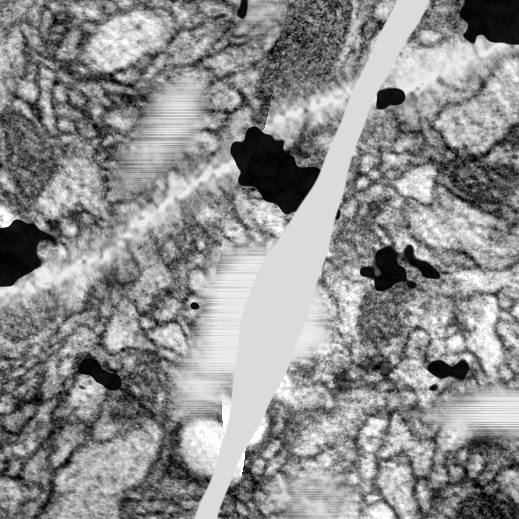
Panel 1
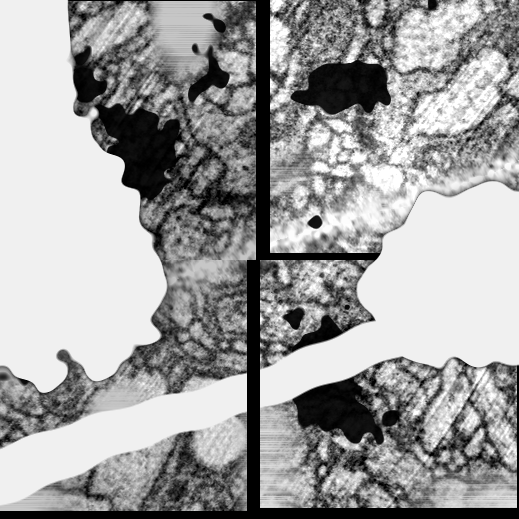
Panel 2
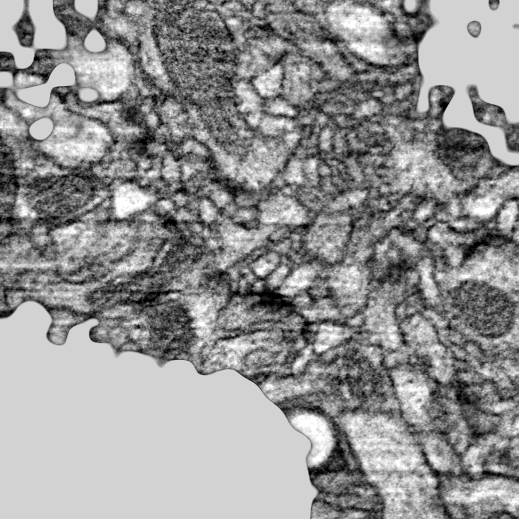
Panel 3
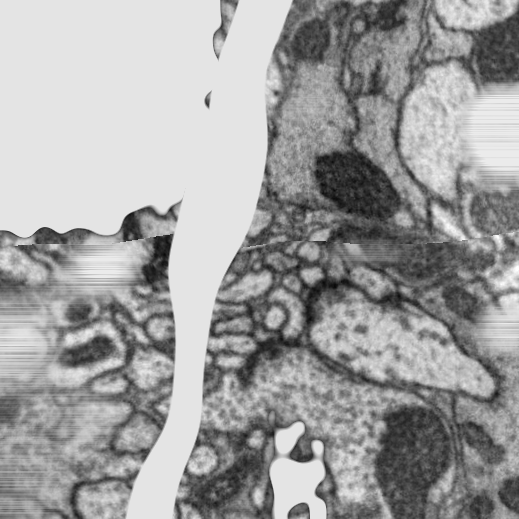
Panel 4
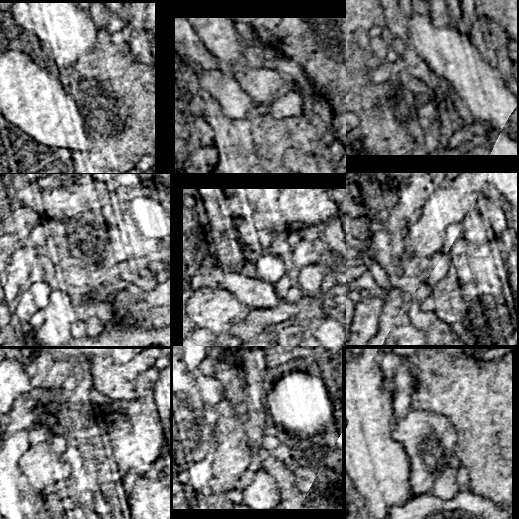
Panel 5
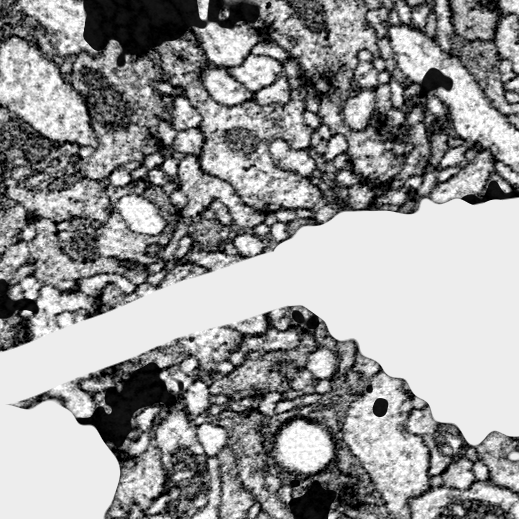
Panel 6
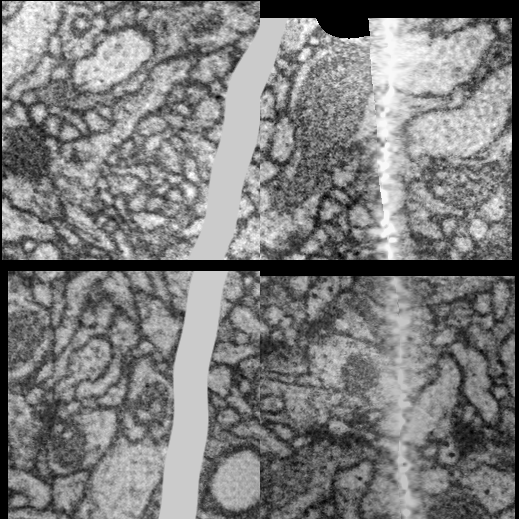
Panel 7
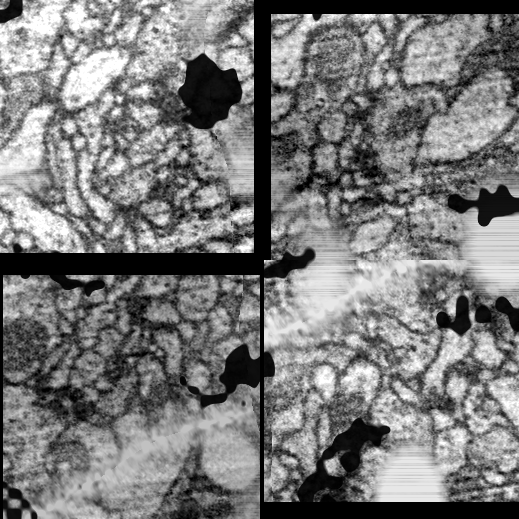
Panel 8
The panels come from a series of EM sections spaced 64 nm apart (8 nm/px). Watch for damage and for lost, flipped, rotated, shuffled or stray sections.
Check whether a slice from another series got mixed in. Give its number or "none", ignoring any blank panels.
4

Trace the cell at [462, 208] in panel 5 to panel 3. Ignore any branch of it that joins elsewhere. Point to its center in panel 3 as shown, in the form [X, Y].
[484, 204]

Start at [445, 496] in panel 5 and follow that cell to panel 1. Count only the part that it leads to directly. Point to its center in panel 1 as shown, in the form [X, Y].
[74, 436]

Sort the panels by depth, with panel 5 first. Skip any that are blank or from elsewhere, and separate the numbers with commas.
5, 6, 8, 2, 7, 3, 1

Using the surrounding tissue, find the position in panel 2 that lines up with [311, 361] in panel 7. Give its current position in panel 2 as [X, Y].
[291, 276]

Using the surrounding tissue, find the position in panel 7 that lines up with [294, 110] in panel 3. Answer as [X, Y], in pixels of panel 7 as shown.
[208, 134]

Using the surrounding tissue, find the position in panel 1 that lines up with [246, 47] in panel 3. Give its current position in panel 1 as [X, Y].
[252, 65]

